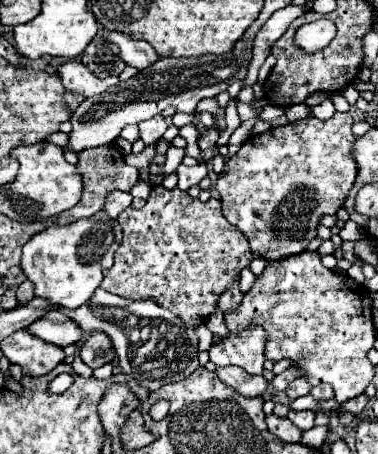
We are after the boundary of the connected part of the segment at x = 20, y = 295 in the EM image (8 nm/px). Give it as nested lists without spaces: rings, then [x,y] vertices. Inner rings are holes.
[[[25,280],[19,288],[17,288],[17,300],[19,304],[27,304],[29,300],[35,298],[35,288],[33,288],[33,282],[31,280]]]

